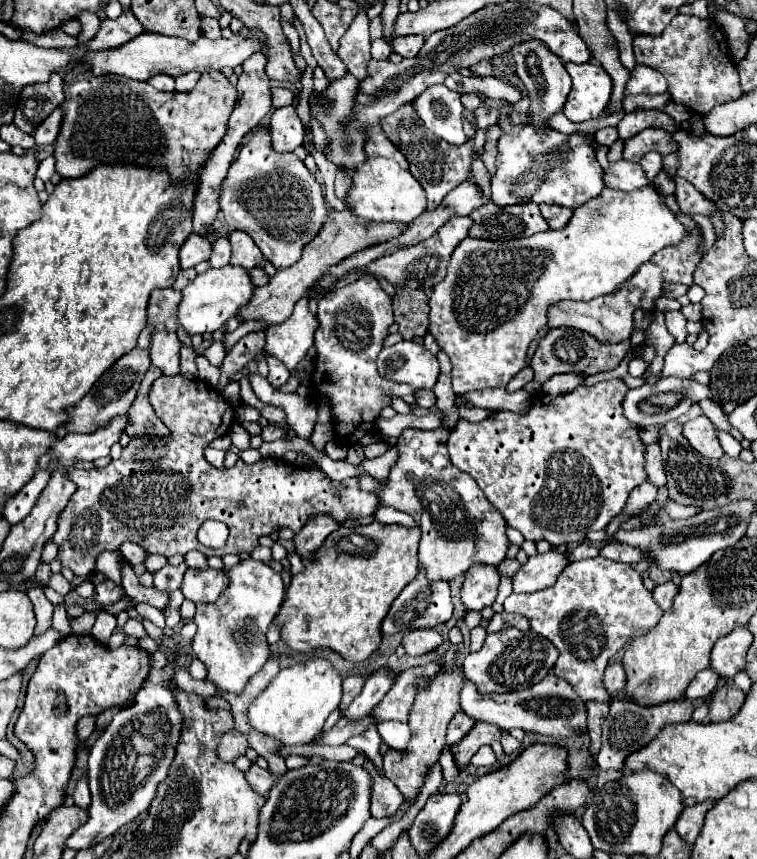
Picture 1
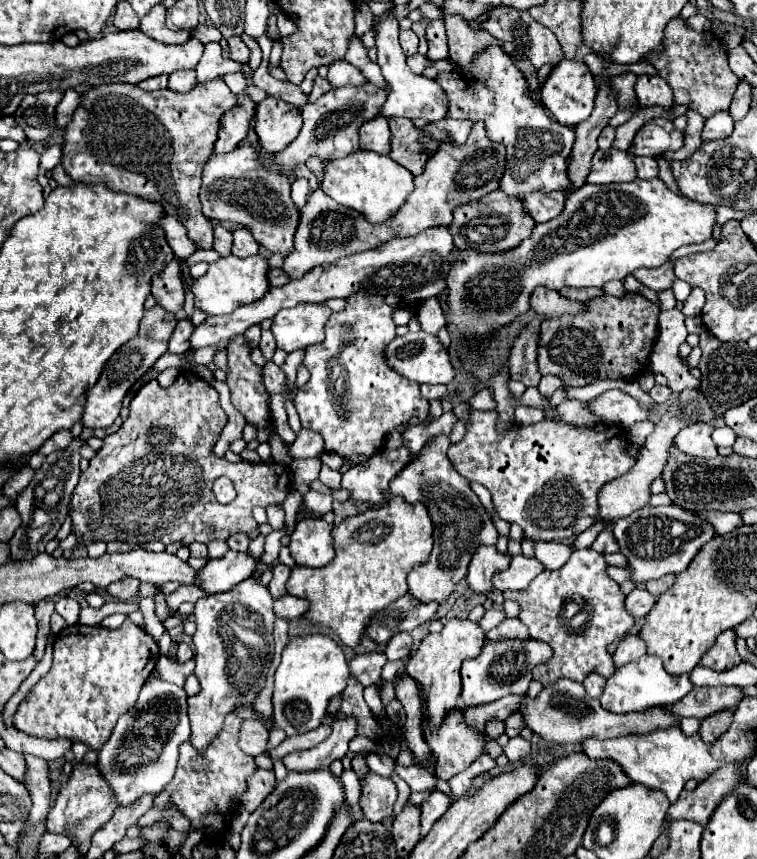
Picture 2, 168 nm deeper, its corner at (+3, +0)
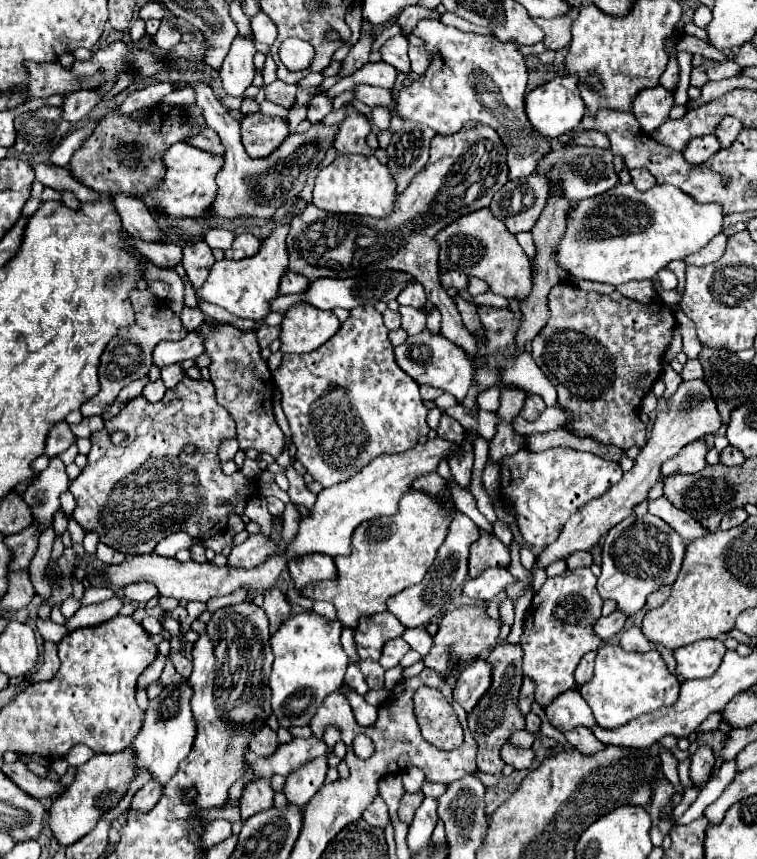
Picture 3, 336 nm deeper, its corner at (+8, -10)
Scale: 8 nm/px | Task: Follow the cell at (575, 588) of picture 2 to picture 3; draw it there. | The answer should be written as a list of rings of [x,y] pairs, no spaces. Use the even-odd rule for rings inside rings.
[[[589,568],[565,570],[555,578],[547,578],[525,614],[525,634],[521,636],[523,674],[535,680],[535,702],[539,706],[549,706],[559,694],[567,692],[573,686],[573,672],[581,656],[601,644],[593,634],[593,624],[599,620],[603,606],[595,584],[597,576]]]

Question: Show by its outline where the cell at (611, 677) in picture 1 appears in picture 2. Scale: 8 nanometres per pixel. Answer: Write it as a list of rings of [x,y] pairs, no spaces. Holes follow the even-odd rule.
[[[628,634],[626,638],[620,640],[620,644],[618,644],[618,648],[616,648],[614,656],[612,656],[614,658],[614,666],[620,668],[620,666],[630,664],[632,660],[644,656],[644,654],[646,654],[646,644],[640,640],[640,636]]]

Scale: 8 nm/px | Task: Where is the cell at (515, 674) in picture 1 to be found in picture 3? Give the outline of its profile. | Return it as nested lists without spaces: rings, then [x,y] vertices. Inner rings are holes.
[[[475,660],[459,672],[455,686],[457,690],[453,690],[453,696],[465,708],[465,712],[471,712],[479,702],[479,698],[489,690],[489,686],[491,686],[491,666],[485,660]]]

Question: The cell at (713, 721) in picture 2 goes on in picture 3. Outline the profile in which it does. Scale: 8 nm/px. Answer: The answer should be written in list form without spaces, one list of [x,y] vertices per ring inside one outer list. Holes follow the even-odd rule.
[[[701,746],[701,748],[697,748],[697,752],[693,752],[691,766],[689,766],[689,776],[693,780],[693,788],[701,790],[707,784],[713,764],[715,764],[715,756],[713,756],[711,748]]]

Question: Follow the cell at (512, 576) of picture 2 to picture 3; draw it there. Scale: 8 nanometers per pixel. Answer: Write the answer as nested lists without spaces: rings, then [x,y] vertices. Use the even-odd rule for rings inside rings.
[[[491,568],[479,574],[479,578],[469,578],[463,586],[463,594],[467,594],[473,600],[493,600],[495,596],[505,592],[505,588],[513,582],[515,578],[507,568]]]

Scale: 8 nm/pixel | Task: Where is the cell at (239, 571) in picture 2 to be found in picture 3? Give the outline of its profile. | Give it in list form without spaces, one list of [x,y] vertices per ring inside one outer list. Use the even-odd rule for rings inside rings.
[[[249,534],[247,540],[239,546],[233,546],[229,554],[229,566],[233,568],[255,568],[265,562],[277,550],[277,542],[265,534]]]

